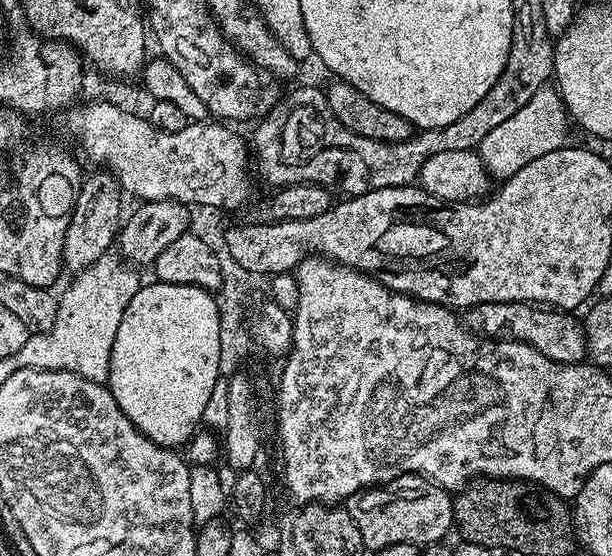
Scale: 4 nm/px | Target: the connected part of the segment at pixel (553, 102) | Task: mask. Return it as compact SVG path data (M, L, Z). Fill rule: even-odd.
M545 85L514 117L509 117L507 121L502 121L498 129L493 129L491 133L486 133L486 137L480 143L478 154L484 162L484 170L488 172L493 180L503 181L522 165L530 165L534 157L542 157L542 153L550 153L554 149L565 146L568 135L568 125L570 126L570 116L560 92L552 85Z

